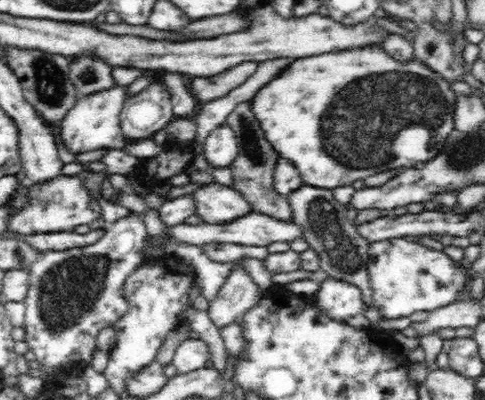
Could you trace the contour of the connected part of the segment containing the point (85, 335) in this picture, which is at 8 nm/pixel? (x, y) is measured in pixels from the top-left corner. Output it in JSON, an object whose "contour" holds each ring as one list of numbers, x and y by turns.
{"contour":[[130,210,103,230,104,234,89,245,38,253,26,270,29,287,22,300,26,309,24,343,44,365,42,372,58,374,61,365,90,365,89,352,96,345,98,331,127,313,129,304,117,290,126,273,143,258,139,246,147,234,145,216]]}

